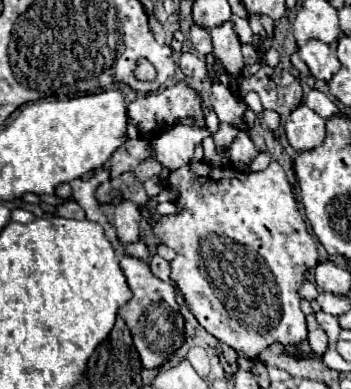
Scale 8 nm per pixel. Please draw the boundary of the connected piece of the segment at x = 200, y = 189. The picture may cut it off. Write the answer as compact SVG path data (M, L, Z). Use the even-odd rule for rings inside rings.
M192 160L170 174L166 188L176 194L176 204L186 210L180 216L164 216L154 232L166 246L176 250L170 278L180 288L200 326L254 364L260 364L260 352L276 342L300 346L308 338L308 330L300 310L298 286L304 280L304 270L318 264L318 252L282 166L272 162L262 172L244 174L234 168L214 170L206 162Z

